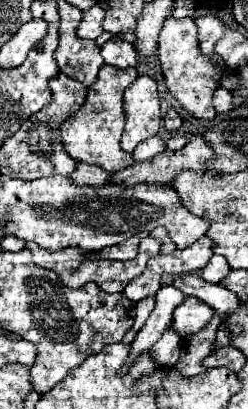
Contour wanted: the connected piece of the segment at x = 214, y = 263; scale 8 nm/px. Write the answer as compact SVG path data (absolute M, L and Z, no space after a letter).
M214 255L210 259L210 263L202 269L202 277L208 281L208 283L220 283L224 279L224 275L230 273L230 267L226 263L226 259L222 255Z

